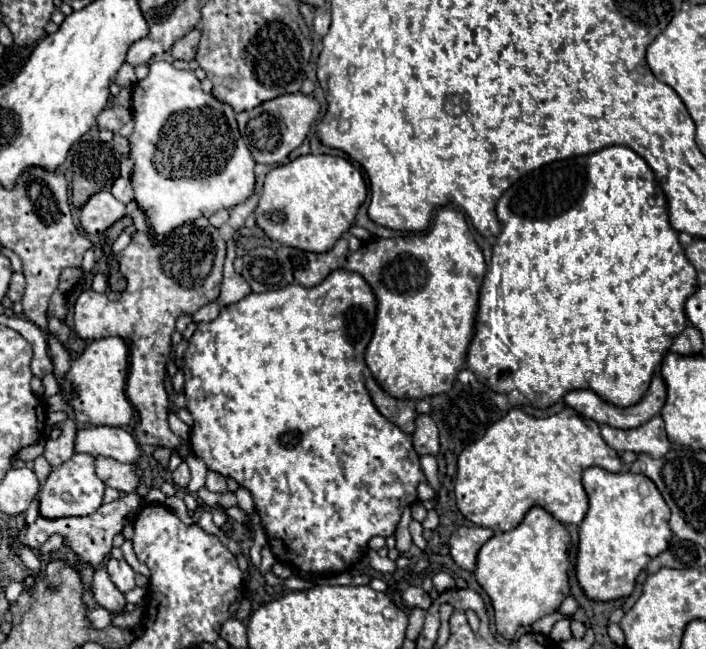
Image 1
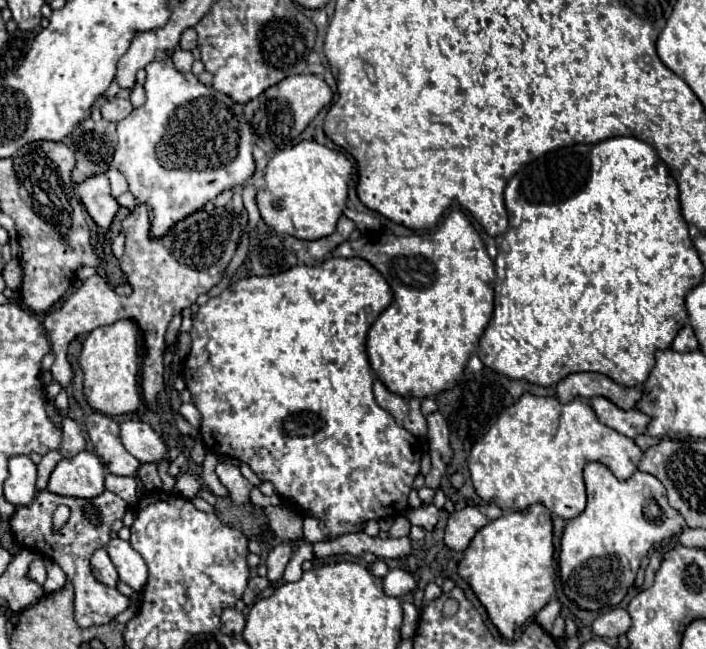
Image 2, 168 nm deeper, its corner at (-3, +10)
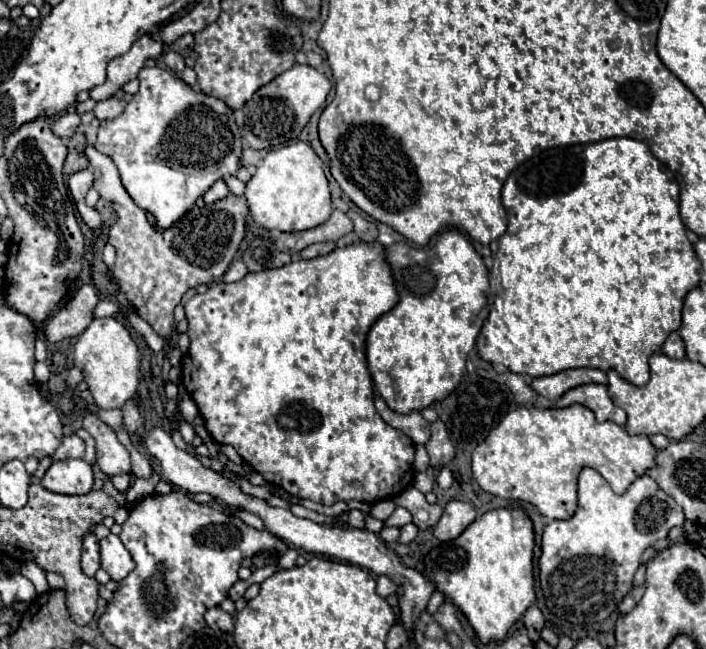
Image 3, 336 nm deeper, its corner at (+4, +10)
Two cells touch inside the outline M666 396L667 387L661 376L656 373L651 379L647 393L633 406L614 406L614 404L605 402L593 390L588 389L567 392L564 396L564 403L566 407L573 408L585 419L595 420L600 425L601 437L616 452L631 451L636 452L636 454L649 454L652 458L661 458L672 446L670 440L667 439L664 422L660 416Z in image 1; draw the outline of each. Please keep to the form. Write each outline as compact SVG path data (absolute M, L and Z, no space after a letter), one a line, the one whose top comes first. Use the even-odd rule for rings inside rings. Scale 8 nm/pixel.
M656 373L651 379L647 393L643 398L629 407L614 406L605 402L593 390L571 390L564 396L566 407L573 408L585 419L595 420L598 425L607 424L614 428L637 428L649 421L653 416L660 415L665 404L667 387L661 376Z
M660 415L653 416L637 428L624 430L601 424L600 431L605 443L618 453L631 451L636 454L649 454L652 458L661 458L672 446L667 439Z

